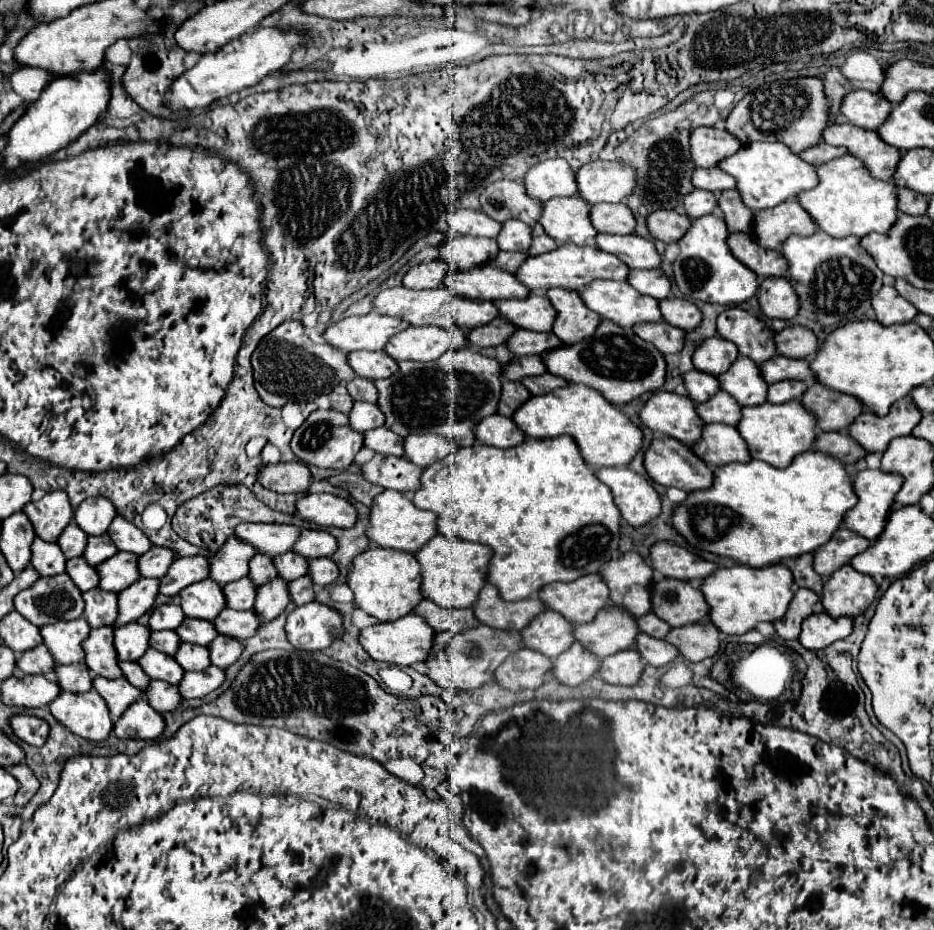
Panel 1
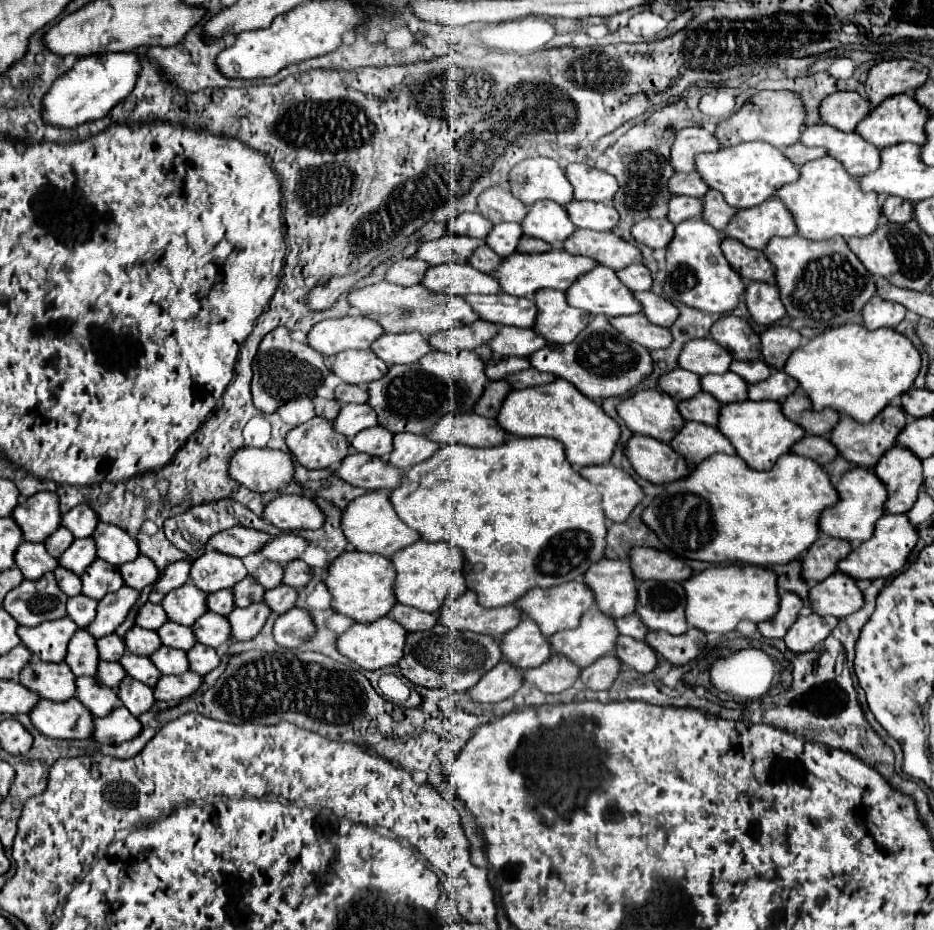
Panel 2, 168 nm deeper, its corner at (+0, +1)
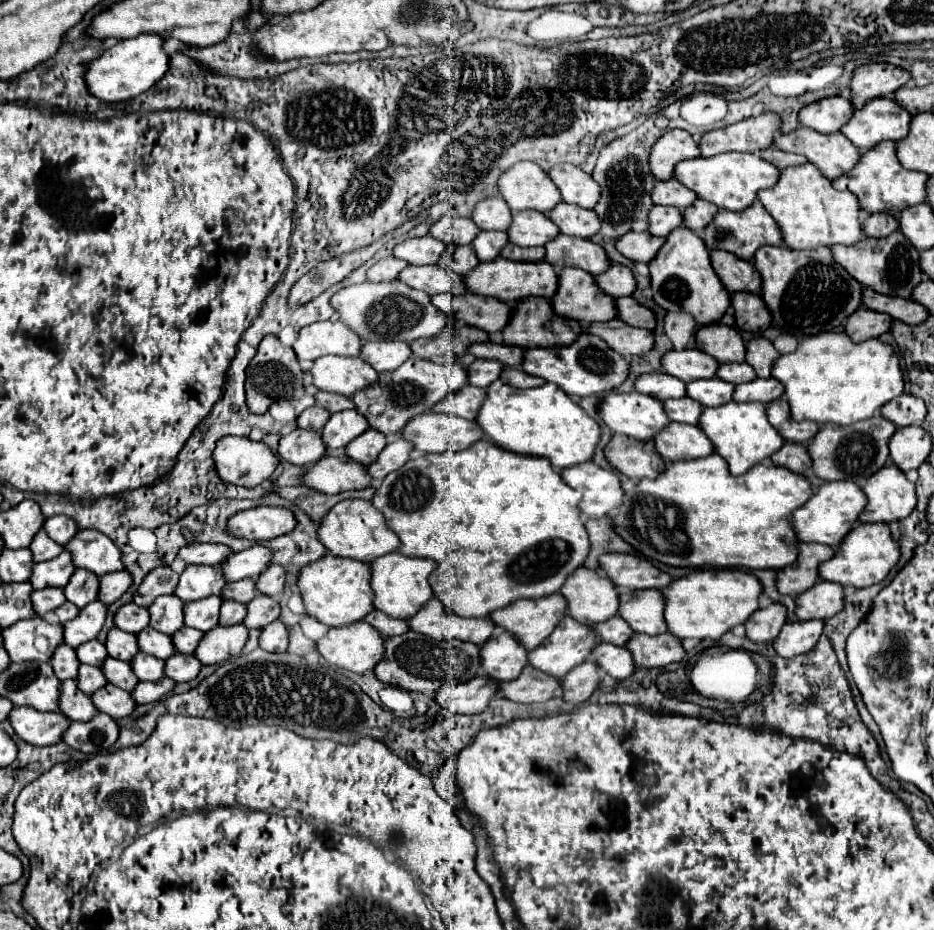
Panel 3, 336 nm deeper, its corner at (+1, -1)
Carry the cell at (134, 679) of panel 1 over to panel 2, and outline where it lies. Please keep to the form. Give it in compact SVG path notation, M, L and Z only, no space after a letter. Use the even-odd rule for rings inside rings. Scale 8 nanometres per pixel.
M104 660L104 662L98 664L98 674L96 674L96 678L98 678L102 684L110 686L110 688L118 688L124 676L126 676L126 670L120 666L120 662L106 662L106 660Z

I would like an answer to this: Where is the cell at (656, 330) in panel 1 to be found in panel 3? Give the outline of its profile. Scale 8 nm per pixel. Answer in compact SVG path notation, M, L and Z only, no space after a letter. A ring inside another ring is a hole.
M609 320L607 324L593 322L589 326L591 334L599 336L607 342L609 348L619 352L621 356L641 356L653 348L653 332L643 328L629 328L627 324L621 324L621 320Z

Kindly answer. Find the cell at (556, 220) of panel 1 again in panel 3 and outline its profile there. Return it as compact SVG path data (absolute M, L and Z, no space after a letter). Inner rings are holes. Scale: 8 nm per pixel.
M517 212L507 230L509 242L517 246L545 246L559 228L541 212Z

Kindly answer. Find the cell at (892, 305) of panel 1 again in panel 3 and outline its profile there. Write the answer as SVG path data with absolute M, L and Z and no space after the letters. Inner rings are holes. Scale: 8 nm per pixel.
M861 306L845 322L845 334L849 334L857 342L863 342L863 340L885 334L889 326L891 326L891 316L885 316L881 312L873 312Z

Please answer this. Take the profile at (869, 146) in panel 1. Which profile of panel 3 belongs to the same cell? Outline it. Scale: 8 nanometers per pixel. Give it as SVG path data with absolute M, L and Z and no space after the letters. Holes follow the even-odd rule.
M801 126L789 134L779 134L773 146L783 152L803 154L829 180L835 180L841 172L849 172L861 154L841 132L819 134Z

